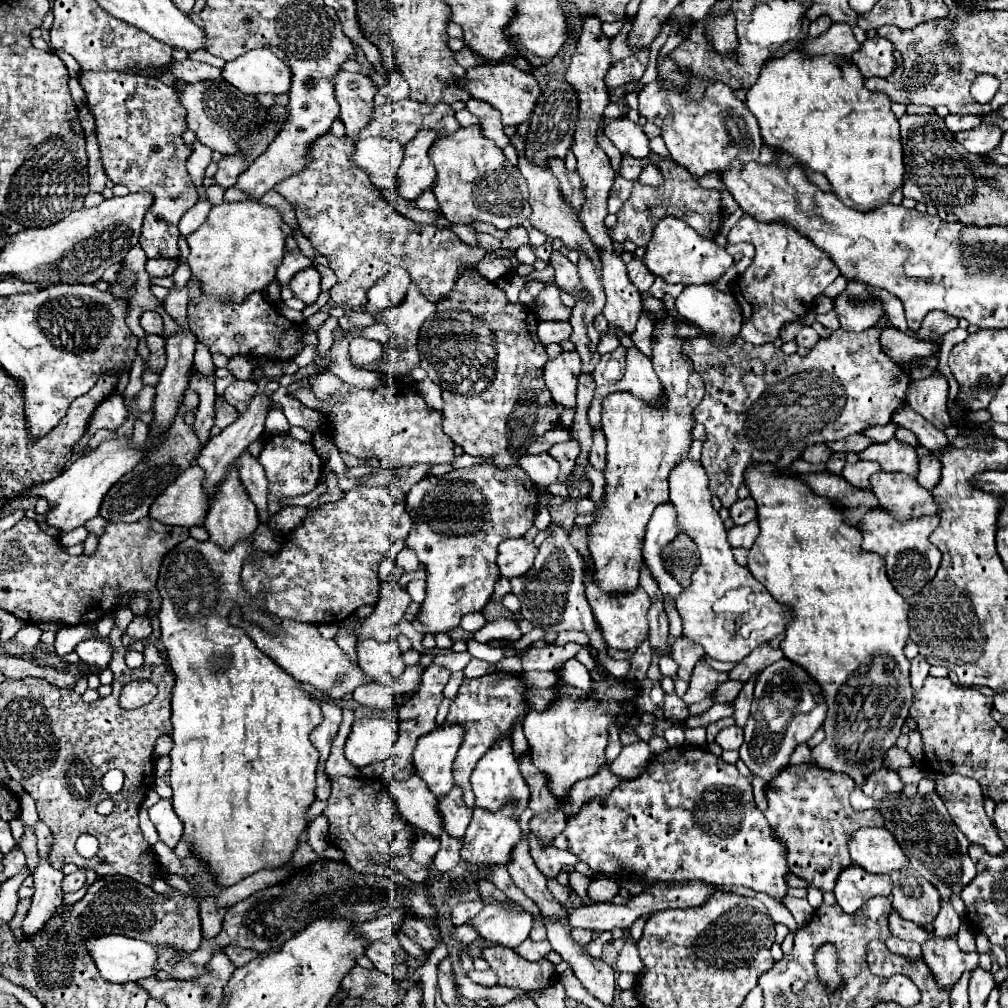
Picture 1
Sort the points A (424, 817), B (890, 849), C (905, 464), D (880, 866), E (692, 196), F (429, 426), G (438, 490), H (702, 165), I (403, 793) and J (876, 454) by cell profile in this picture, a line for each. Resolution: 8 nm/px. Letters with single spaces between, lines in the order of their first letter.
A I
B D
C J
E
F
G
H

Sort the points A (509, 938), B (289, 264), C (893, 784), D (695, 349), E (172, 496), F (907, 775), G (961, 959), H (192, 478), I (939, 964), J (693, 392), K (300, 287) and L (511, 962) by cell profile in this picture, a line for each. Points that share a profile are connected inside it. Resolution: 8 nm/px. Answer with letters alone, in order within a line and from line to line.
A
B
C
D
E H
F
G I
J
K
L

